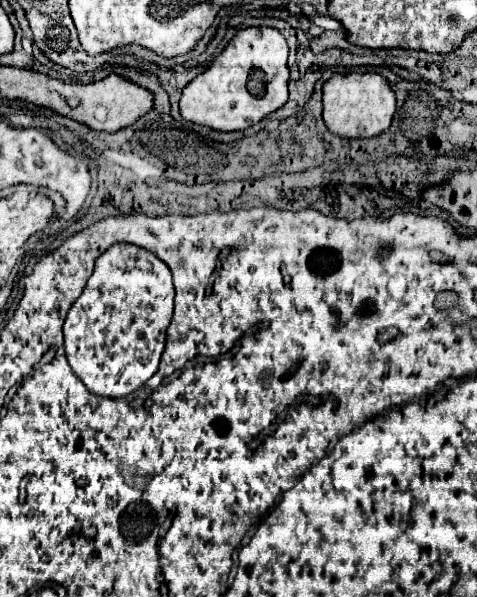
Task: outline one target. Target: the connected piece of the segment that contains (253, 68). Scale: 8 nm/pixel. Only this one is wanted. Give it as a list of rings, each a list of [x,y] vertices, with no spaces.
[[[270,26],[242,28],[218,58],[192,82],[180,98],[180,116],[188,122],[220,132],[246,130],[288,100],[288,46],[284,36]]]

